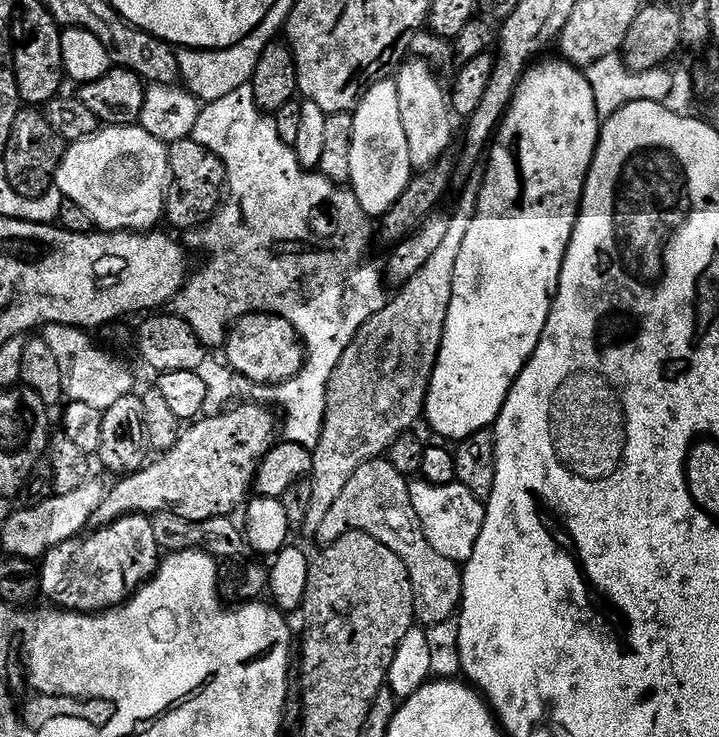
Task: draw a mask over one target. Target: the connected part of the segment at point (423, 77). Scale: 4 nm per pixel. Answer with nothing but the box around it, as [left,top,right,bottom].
[394,58,454,169]

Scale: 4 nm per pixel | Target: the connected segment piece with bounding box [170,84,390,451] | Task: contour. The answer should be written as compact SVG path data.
M251 84L238 86L238 90L234 90L231 94L226 94L226 98L218 98L218 102L210 102L203 105L198 114L198 122L194 122L194 130L190 139L198 142L198 146L206 146L206 150L210 150L224 163L224 169L226 170L226 199L217 208L216 215L207 224L203 225L202 231L199 233L199 235L201 234L200 244L208 251L208 264L202 265L197 272L195 269L185 280L184 287L180 289L180 293L171 301L171 311L175 315L181 316L191 326L194 334L198 334L198 338L204 343L205 348L209 350L215 350L216 347L216 349L219 349L227 341L232 325L237 320L247 316L249 312L271 312L273 316L286 318L294 326L296 332L299 333L301 343L305 347L303 370L293 379L287 380L286 383L251 385L249 387L251 396L249 397L253 403L273 406L277 409L279 409L278 407L282 408L284 412L284 420L282 416L283 439L312 451L318 444L318 438L321 437L321 428L324 425L326 394L328 393L330 378L333 377L333 372L337 369L338 362L341 361L346 346L350 346L350 342L356 336L356 331L367 320L374 318L374 314L378 314L378 310L382 310L390 299L389 293L384 293L386 284L382 279L381 269L379 267L375 268L372 264L364 264L368 260L368 247L371 246L372 240L374 244L373 221L364 213L362 206L358 206L358 198L352 193L351 187L335 184L334 181L327 180L325 176L321 176L319 171L306 170L300 165L293 145L282 142L282 138L278 138L275 119L271 115L261 112L260 107L254 102L254 90Z

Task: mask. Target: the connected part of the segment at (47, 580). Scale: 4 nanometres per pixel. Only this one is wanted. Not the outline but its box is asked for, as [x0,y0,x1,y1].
[39,514,162,612]

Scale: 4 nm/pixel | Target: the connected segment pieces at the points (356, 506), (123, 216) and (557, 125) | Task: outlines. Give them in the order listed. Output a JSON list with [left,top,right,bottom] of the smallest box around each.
[[314,458,464,626],[54,126,171,232],[423,58,602,442]]

